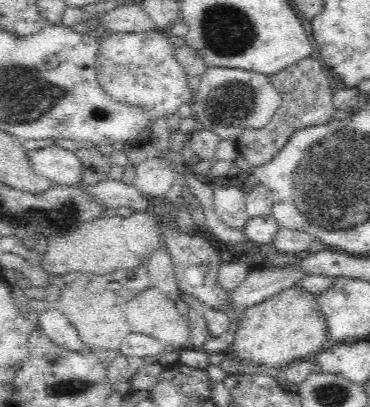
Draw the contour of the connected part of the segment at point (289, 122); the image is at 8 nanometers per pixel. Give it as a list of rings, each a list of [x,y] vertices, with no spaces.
[[[312,58],[296,62],[269,76],[269,81],[281,94],[278,112],[262,130],[248,129],[236,140],[239,153],[247,160],[251,169],[272,160],[296,130],[302,130],[308,126],[320,126],[334,119],[333,94],[329,77],[324,65]]]

